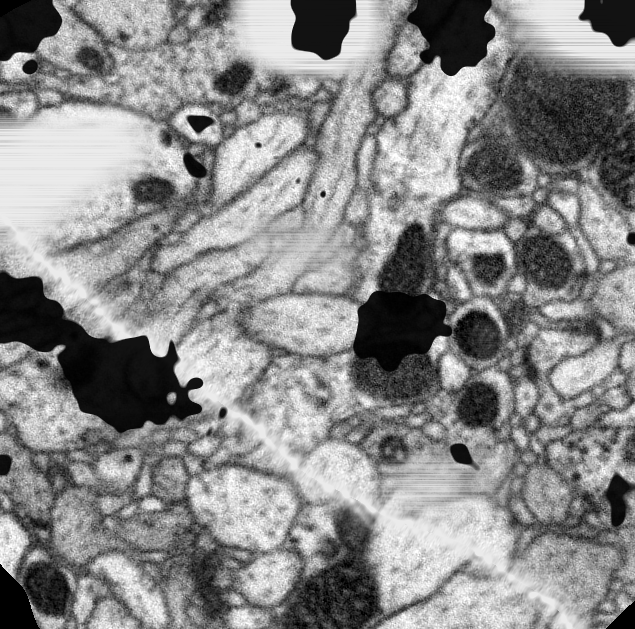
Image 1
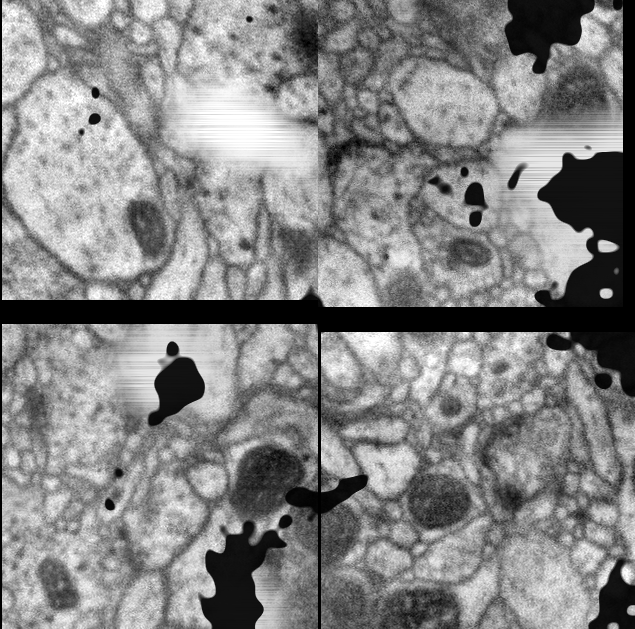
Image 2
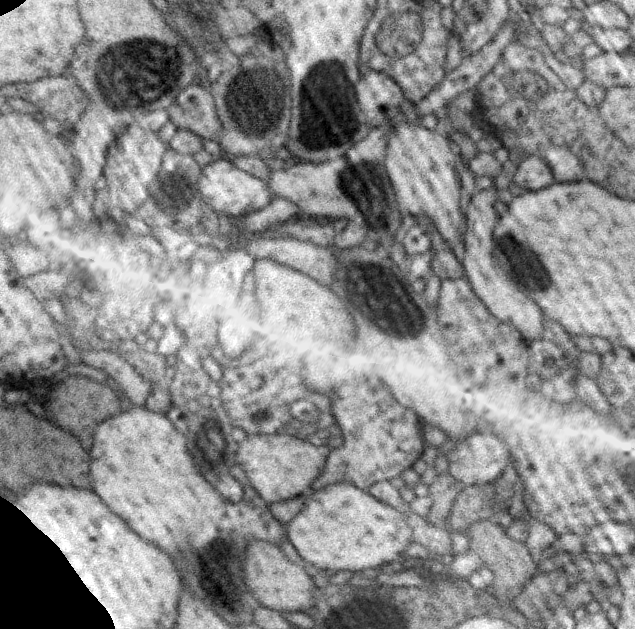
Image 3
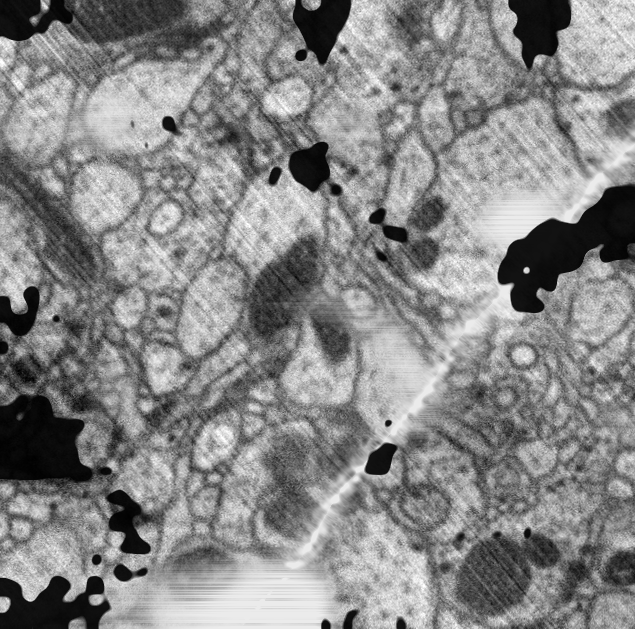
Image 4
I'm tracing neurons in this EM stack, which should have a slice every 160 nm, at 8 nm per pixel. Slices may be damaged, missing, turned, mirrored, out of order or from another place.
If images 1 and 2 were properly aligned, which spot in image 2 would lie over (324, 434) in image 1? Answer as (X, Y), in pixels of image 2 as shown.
(415, 200)

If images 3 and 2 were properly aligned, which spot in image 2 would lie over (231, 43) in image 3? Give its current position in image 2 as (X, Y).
(309, 593)

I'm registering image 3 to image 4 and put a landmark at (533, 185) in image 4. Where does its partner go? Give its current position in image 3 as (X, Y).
(629, 254)

